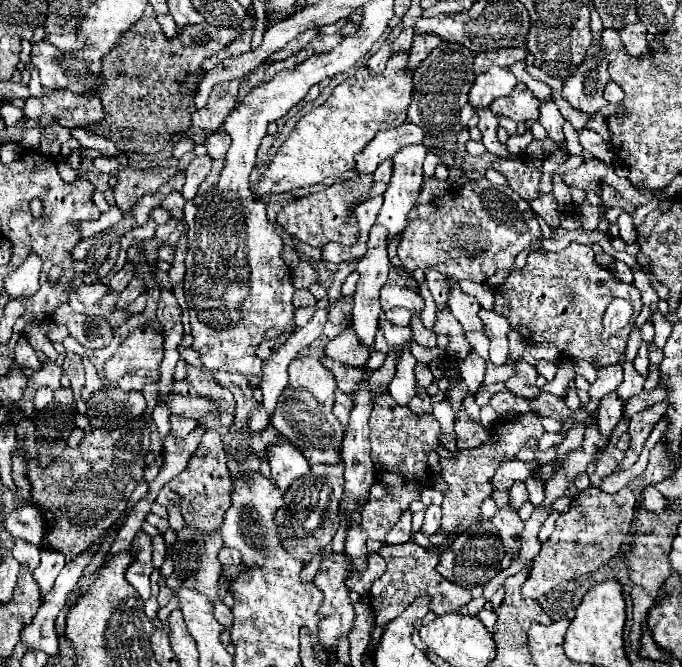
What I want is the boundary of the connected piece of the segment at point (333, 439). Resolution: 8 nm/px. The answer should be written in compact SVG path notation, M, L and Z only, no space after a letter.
M298 357L288 367L288 387L284 387L278 407L272 417L274 429L286 439L302 447L302 453L310 465L316 463L340 463L340 439L342 425L332 413L336 379L316 357Z

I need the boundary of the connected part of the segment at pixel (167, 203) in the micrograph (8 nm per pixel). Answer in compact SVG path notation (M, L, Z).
M172 193L170 197L166 197L166 199L164 199L164 203L162 203L162 205L164 205L164 209L168 209L168 211L172 213L172 217L174 217L178 223L182 223L182 219L184 219L184 213L182 213L184 203L186 203L186 201L184 201L178 193L176 193L176 195Z

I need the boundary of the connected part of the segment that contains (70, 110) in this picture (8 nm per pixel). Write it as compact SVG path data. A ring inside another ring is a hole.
M44 89L46 95L34 99L30 97L26 103L24 103L24 117L28 119L28 123L23 129L23 143L26 148L37 150L40 137L42 136L42 129L52 125L52 123L58 123L64 127L64 117L66 117L66 127L68 129L76 129L76 127L92 127L92 125L98 125L100 121L104 121L104 107L100 103L100 99L96 95L92 95L92 99L84 97L84 95L74 95L72 91L50 91L50 89Z

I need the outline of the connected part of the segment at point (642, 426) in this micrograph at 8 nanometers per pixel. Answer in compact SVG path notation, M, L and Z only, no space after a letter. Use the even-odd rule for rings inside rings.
M660 401L658 405L652 405L640 413L636 413L632 419L630 419L630 427L628 427L628 433L630 433L630 447L625 453L625 458L618 466L617 472L625 471L629 469L640 457L644 443L650 435L650 431L654 429L654 425L662 419L664 415L664 401Z

